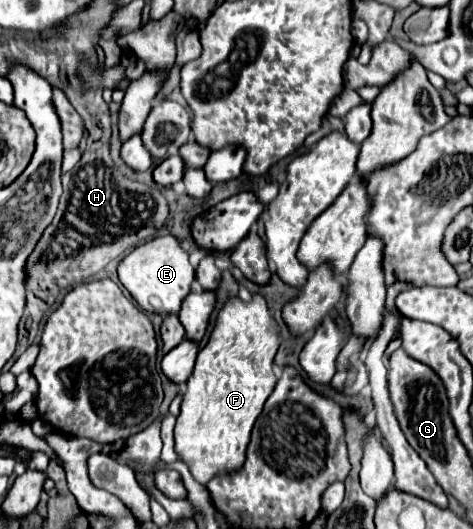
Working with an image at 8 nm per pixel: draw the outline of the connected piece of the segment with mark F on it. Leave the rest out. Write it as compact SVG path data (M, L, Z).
M253 294L249 302L229 298L217 316L209 344L197 356L173 436L179 460L189 466L201 486L219 474L239 470L245 462L251 428L277 382L273 358L279 348L279 336L271 332L273 324L273 314L263 296Z

